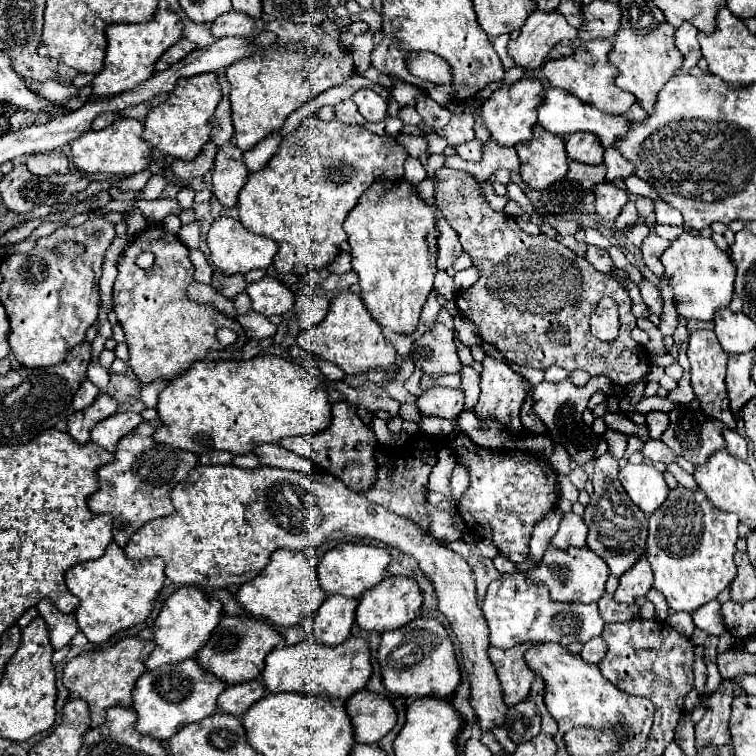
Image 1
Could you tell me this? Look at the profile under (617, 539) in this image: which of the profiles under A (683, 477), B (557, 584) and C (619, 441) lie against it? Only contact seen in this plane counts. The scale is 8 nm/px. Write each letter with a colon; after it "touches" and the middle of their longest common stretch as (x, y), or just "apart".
A: apart
B: touches (600, 557)
C: touches (613, 454)

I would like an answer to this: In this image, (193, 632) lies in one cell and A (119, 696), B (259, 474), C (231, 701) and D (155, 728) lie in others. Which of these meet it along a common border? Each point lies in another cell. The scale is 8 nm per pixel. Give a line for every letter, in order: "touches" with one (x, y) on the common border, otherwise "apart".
A: touches (149, 655)
B: touches (193, 586)
C: apart
D: touches (170, 663)

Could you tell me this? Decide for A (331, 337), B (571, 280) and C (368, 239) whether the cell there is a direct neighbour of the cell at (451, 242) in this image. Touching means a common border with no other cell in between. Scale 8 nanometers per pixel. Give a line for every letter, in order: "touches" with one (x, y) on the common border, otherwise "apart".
A: apart
B: touches (454, 229)
C: touches (435, 244)

